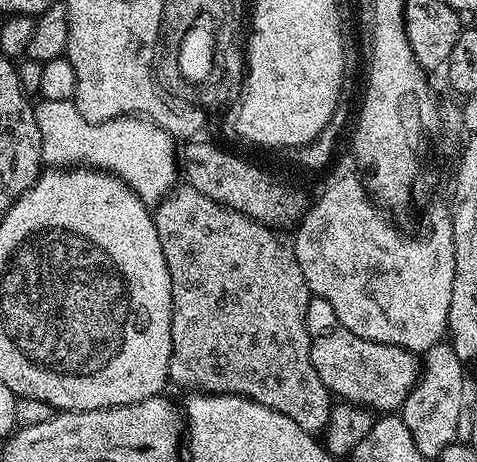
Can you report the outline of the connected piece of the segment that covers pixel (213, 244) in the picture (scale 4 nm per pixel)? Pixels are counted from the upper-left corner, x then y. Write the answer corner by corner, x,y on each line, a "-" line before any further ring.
188,184
174,185
168,195
156,203
152,211
153,223
159,232
159,244
163,244
163,260
167,260
167,272
171,276
171,296
173,297
173,315
171,316
171,360
169,361
169,382
182,386
185,392
202,394
238,394
244,398
255,400
275,412
283,412
283,416
291,416
299,428
309,434
320,435
329,422
331,395
328,388
319,380
319,372
315,372
315,364
311,364
311,340
307,332
307,308
309,307
309,285
303,280
303,268
299,268
299,260
295,256
293,239
287,233
263,222
256,222
234,210
221,206
211,196
203,196

